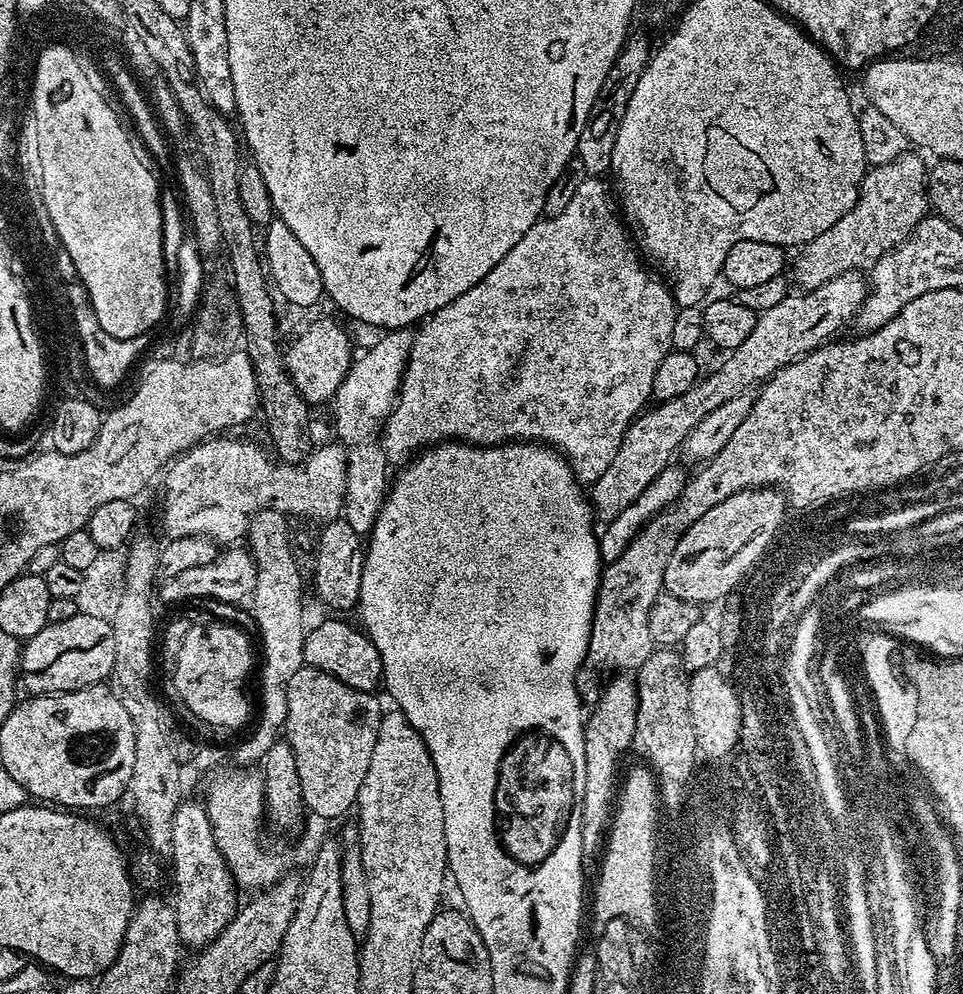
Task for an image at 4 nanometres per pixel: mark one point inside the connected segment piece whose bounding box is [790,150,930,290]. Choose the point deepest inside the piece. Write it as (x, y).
(893, 197)

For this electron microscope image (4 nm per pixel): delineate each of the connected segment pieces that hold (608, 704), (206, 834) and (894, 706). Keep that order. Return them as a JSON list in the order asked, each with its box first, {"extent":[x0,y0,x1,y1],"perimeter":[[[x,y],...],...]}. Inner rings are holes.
[{"extent":[578,674,638,874],"perimeter":[[[628,674],[613,675],[601,687],[600,695],[596,697],[591,708],[592,713],[589,711],[584,721],[585,770],[578,809],[578,815],[581,818],[582,868],[588,874],[597,871],[598,861],[602,856],[600,847],[602,849],[605,847],[605,833],[609,831],[610,821],[614,815],[614,797],[618,792],[616,767],[619,766],[624,751],[627,748],[631,749],[636,739],[638,690],[635,679]]]},{"extent":[170,799,238,950],"perimeter":[[[181,799],[180,805],[174,810],[174,826],[170,826],[170,842],[172,851],[172,872],[170,868],[170,880],[176,883],[176,921],[178,922],[178,934],[181,945],[192,947],[192,950],[199,950],[210,943],[221,930],[235,918],[238,911],[236,904],[236,892],[238,885],[236,879],[232,877],[230,866],[226,858],[218,850],[218,842],[214,838],[214,832],[210,826],[208,809],[203,803],[196,800]]]},{"extent":[861,634,918,772],"perimeter":[[[870,634],[866,643],[870,648],[865,652],[866,662],[861,666],[861,670],[870,674],[871,679],[875,681],[876,692],[874,693],[874,701],[880,707],[880,716],[878,718],[882,736],[884,739],[884,755],[885,763],[896,772],[909,771],[910,761],[908,751],[906,750],[906,740],[910,738],[910,733],[914,730],[914,718],[918,712],[918,696],[911,685],[906,685],[902,680],[900,682],[894,664],[892,662],[892,654],[896,648],[895,642],[878,634]],[[880,646],[882,652],[878,654],[878,650],[872,650]]]}]

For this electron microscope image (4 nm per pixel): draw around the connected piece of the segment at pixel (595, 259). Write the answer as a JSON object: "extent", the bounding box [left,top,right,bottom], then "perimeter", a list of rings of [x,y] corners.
{"extent":[382,178,678,486],"perimeter":[[[600,178],[582,180],[573,190],[572,197],[561,206],[560,212],[553,216],[545,215],[532,224],[530,230],[526,230],[526,234],[522,234],[522,238],[518,238],[518,242],[510,246],[498,266],[494,266],[494,270],[490,270],[490,274],[482,278],[482,282],[470,286],[466,294],[454,298],[454,302],[433,312],[415,329],[408,365],[400,378],[400,388],[392,405],[392,413],[384,421],[382,429],[382,447],[389,457],[407,457],[441,442],[467,442],[477,446],[539,442],[559,452],[568,461],[581,485],[591,486],[595,480],[602,478],[602,474],[606,474],[606,466],[610,466],[614,454],[618,454],[618,446],[626,430],[641,409],[649,403],[658,362],[662,362],[662,358],[673,351],[672,335],[678,305],[672,299],[671,291],[645,267],[637,249],[630,243],[629,233],[614,207],[614,196],[609,185],[607,188]]]}

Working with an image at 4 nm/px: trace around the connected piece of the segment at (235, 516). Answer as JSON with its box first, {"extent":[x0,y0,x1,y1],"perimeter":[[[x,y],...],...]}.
{"extent":[160,438,291,546],"perimeter":[[[209,438],[195,444],[177,456],[163,473],[164,509],[160,524],[165,537],[205,536],[217,545],[228,546],[245,539],[250,522],[260,509],[283,505],[283,500],[291,498],[291,490],[284,488],[283,474],[275,468],[267,451],[244,440],[224,439],[228,438]]]}

